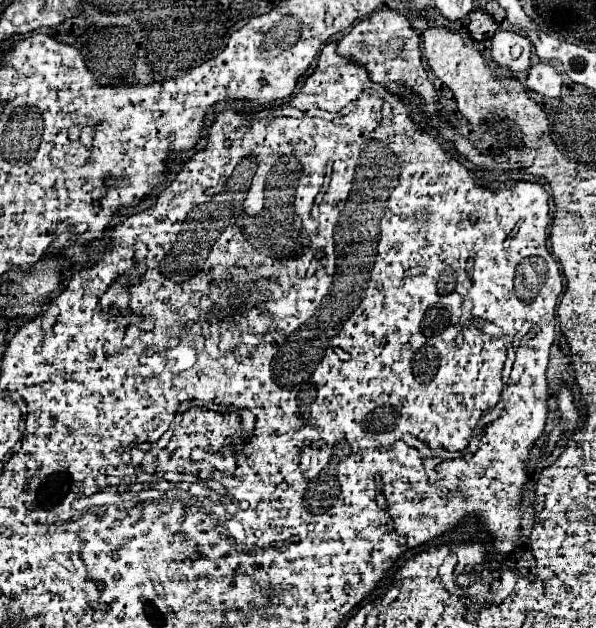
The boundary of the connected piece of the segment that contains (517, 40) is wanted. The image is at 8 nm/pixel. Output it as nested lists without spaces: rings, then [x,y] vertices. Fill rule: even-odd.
[[[498,30],[492,36],[492,60],[512,72],[524,72],[530,68],[530,42],[526,36],[518,36],[510,30]]]

